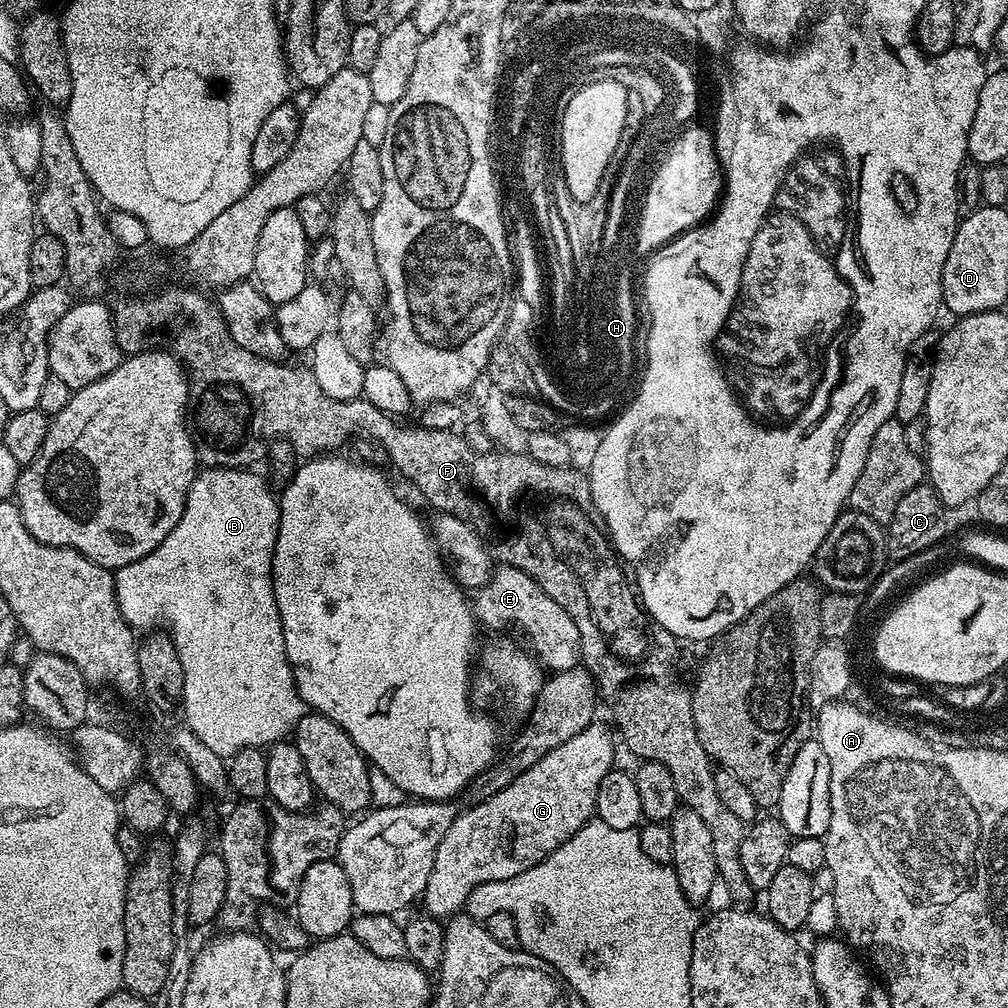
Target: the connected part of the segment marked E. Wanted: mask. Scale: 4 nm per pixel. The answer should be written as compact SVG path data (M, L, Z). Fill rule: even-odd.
M511 566L497 567L487 582L475 589L474 611L483 627L485 624L488 628L504 628L509 624L517 628L528 639L526 644L532 655L549 673L568 671L581 663L582 645L574 618L570 618L570 614L566 614L566 610L538 586L538 582L522 570Z

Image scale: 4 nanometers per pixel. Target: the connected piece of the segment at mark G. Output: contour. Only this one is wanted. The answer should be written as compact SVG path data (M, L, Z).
M593 722L562 746L541 755L534 766L514 779L510 786L460 812L438 842L433 869L422 895L423 911L433 918L451 918L467 905L470 894L478 885L514 878L522 874L522 870L538 866L538 862L558 850L558 846L565 844L585 822L593 819L599 786L602 778L614 768L612 759L615 756L616 748L607 730L599 722Z

